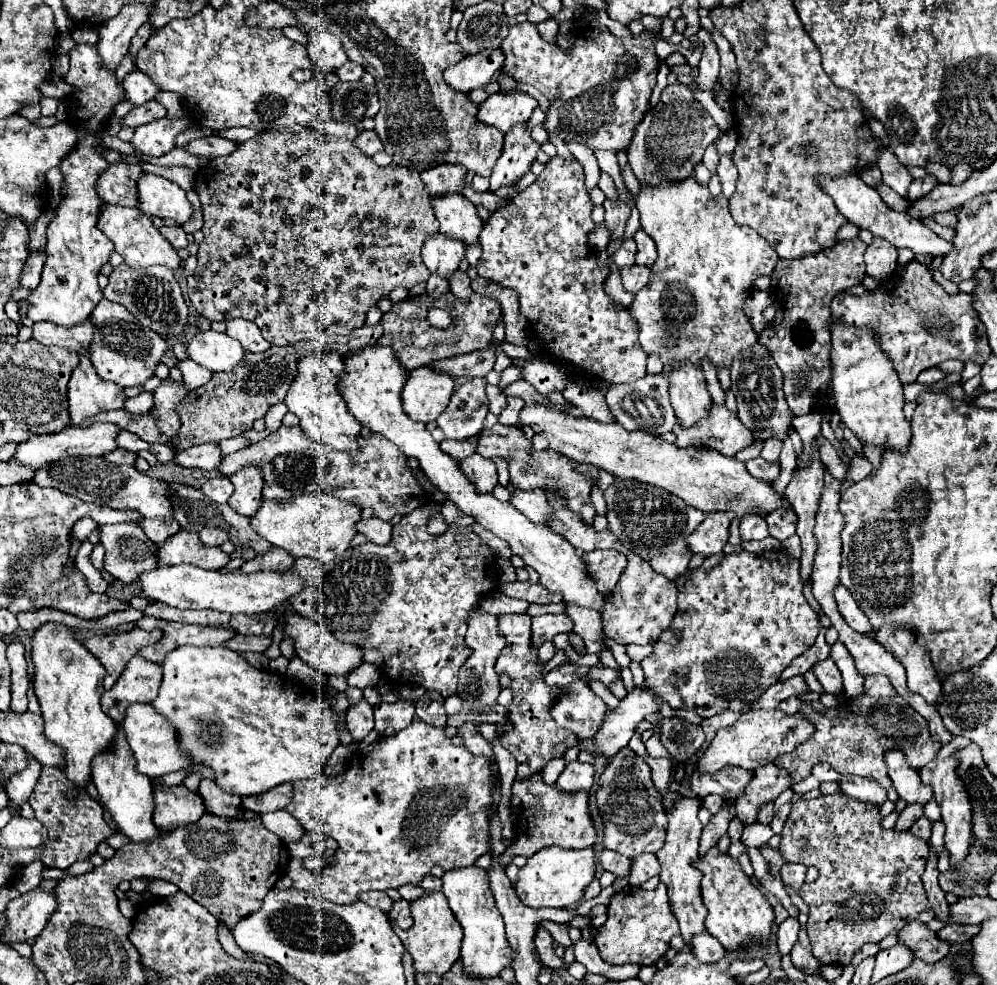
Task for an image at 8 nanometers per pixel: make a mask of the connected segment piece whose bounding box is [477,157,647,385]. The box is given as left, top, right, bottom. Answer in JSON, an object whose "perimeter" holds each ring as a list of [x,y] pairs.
{"perimeter":[[[551,157],[535,183],[515,195],[509,205],[497,209],[485,223],[479,235],[483,255],[477,263],[477,271],[483,279],[491,279],[501,287],[517,291],[521,307],[519,311],[531,325],[551,325],[553,339],[545,347],[551,359],[579,367],[579,371],[585,375],[597,375],[599,381],[613,385],[635,383],[645,375],[647,355],[639,345],[637,323],[629,311],[613,303],[603,291],[603,281],[609,273],[609,267],[599,267],[595,251],[587,245],[587,235],[595,229],[591,211],[593,203],[583,183],[581,165],[575,159]]]}

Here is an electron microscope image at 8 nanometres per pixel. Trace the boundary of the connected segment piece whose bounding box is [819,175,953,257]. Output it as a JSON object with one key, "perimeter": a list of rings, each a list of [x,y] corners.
{"perimeter":[[[847,175],[847,177],[835,177],[835,179],[821,177],[819,185],[823,187],[823,191],[827,191],[833,197],[837,209],[841,211],[841,215],[849,223],[853,223],[853,225],[857,225],[861,229],[869,229],[875,237],[887,239],[895,249],[905,247],[905,249],[911,249],[915,255],[931,255],[931,257],[943,257],[953,249],[953,243],[949,243],[949,241],[941,239],[939,235],[935,235],[919,219],[915,219],[915,217],[911,217],[907,213],[897,213],[897,211],[889,209],[885,205],[885,201],[879,197],[879,193],[873,187],[865,185],[859,175]]]}

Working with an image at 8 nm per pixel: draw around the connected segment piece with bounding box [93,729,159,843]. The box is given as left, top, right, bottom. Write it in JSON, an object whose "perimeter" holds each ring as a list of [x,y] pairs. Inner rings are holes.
{"perimeter":[[[119,729],[115,735],[115,751],[103,753],[93,759],[93,785],[97,787],[99,799],[105,811],[111,815],[117,833],[125,835],[131,843],[147,843],[159,837],[159,829],[153,825],[153,785],[147,775],[139,775],[135,771],[135,761],[127,747],[125,735]]]}

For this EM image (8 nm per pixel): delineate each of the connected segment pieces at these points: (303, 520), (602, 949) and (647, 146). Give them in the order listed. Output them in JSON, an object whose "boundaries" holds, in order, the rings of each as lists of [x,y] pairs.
{"boundaries":[[[[307,493],[289,501],[261,501],[259,511],[251,517],[251,527],[293,557],[313,557],[321,563],[329,563],[349,547],[351,537],[357,533],[355,523],[359,519],[361,509],[357,505],[329,493]]],[[[659,883],[653,891],[641,887],[625,887],[611,897],[607,907],[607,921],[593,933],[593,943],[603,961],[611,965],[655,965],[667,951],[671,937],[679,935],[677,919],[669,907],[667,887]]],[[[669,85],[663,89],[661,93],[661,101],[649,109],[645,113],[645,119],[639,123],[637,131],[635,131],[635,137],[627,149],[627,157],[629,157],[629,165],[637,177],[637,181],[641,185],[649,185],[649,187],[655,187],[659,185],[661,181],[683,181],[687,177],[693,175],[693,169],[697,163],[701,163],[703,159],[703,153],[705,149],[715,143],[715,139],[721,135],[719,127],[715,127],[715,121],[711,119],[711,115],[707,115],[707,111],[703,111],[703,105],[693,97],[693,93],[689,91],[687,85]]]]}

